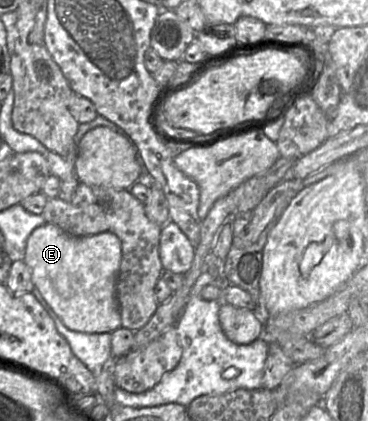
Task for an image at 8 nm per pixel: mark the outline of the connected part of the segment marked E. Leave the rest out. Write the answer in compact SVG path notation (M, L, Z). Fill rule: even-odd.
M46 222L29 235L23 260L31 271L34 286L67 328L84 333L112 333L122 326L116 298L121 256L121 241L111 232L73 236Z

